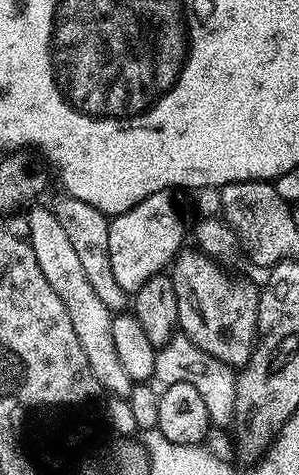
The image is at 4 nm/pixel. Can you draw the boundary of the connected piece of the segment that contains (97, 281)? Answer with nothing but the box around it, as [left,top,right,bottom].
[48,193,128,313]

